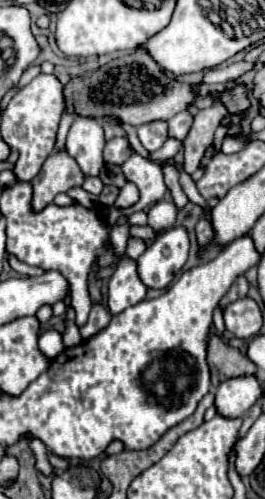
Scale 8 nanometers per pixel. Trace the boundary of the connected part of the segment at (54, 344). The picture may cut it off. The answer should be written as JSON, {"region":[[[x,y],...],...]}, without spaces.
{"region":[[[48,329],[40,335],[38,339],[38,349],[44,357],[56,357],[62,349],[64,349],[64,343],[62,343],[62,335],[56,331],[56,329]]]}

